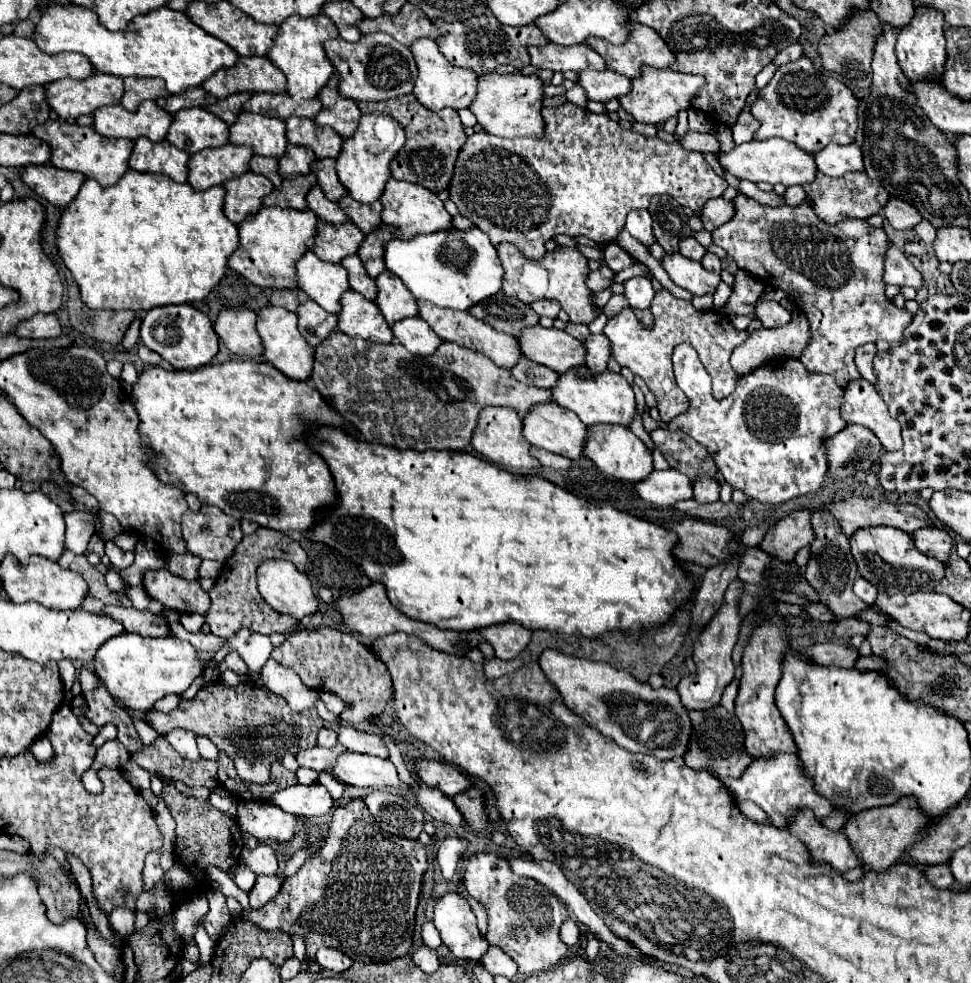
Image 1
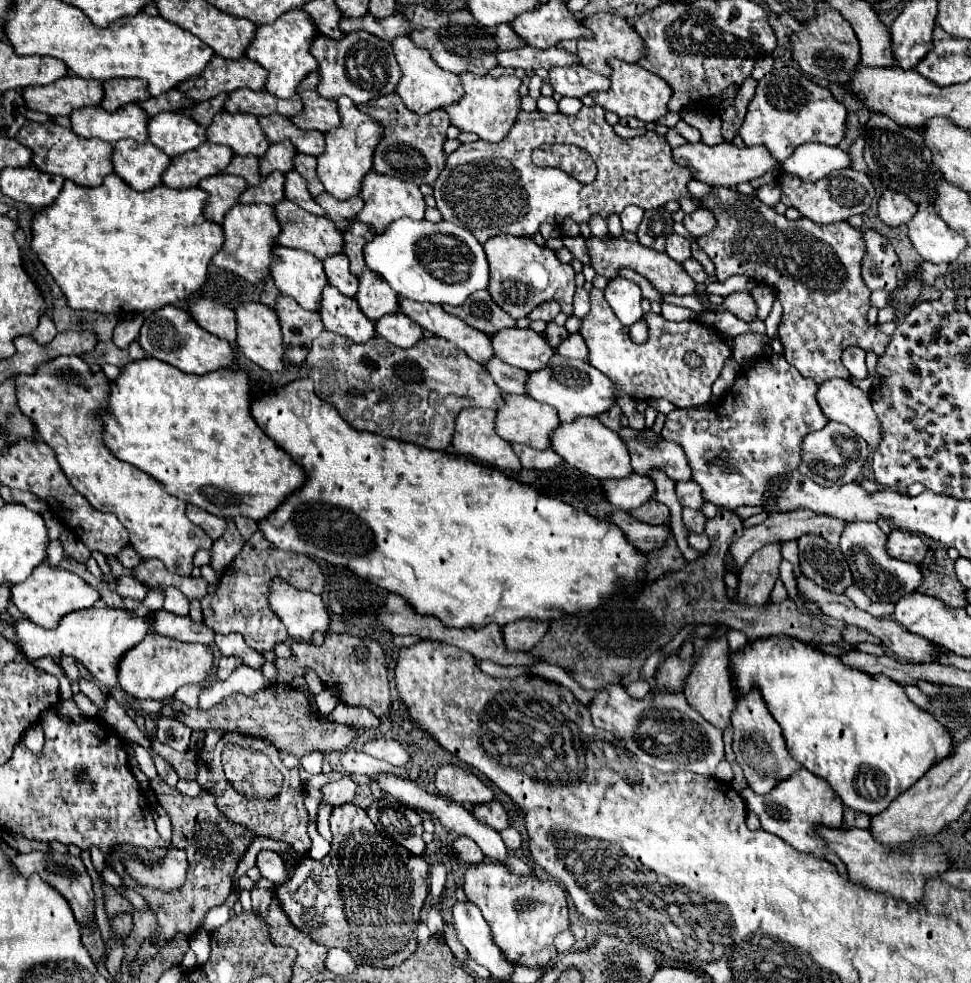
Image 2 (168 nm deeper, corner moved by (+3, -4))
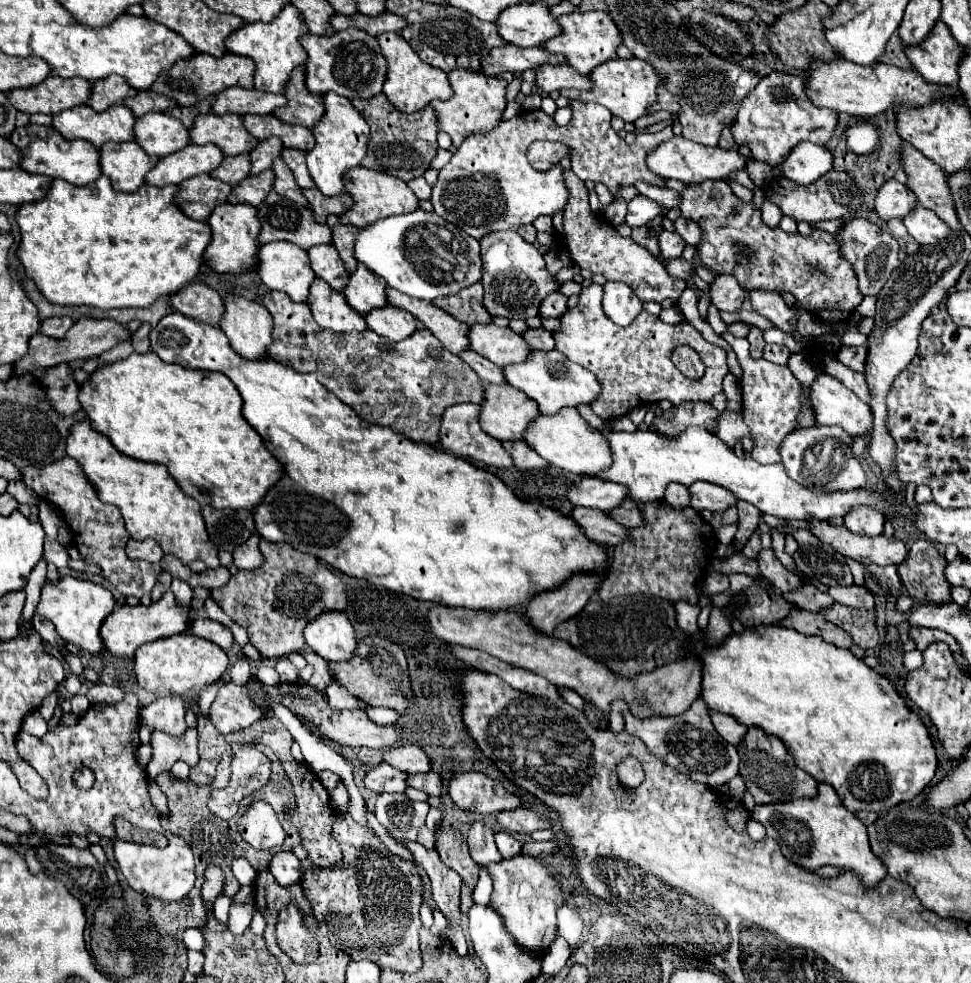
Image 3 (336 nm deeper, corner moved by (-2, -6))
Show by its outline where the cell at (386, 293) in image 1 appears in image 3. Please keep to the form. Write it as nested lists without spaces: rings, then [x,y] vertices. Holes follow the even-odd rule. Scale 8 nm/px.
[[[358,264],[356,270],[350,274],[348,284],[344,286],[346,302],[360,314],[366,316],[368,310],[386,306],[386,282],[370,272],[366,266]]]

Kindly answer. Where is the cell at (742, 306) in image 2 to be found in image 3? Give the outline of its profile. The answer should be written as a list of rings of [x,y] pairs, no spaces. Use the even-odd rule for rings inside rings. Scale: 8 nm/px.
[[[728,274],[716,276],[710,284],[710,300],[718,310],[738,312],[742,308],[744,296],[746,296],[746,292],[738,284],[738,280]]]

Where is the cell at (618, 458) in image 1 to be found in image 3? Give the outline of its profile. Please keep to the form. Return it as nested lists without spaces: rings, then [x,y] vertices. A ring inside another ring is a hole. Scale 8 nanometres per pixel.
[[[564,408],[558,410],[556,414],[538,414],[522,434],[524,442],[536,450],[544,460],[548,460],[552,466],[572,472],[572,474],[596,474],[610,466],[610,448],[604,438],[596,428],[592,428],[584,418],[578,414],[576,408]]]

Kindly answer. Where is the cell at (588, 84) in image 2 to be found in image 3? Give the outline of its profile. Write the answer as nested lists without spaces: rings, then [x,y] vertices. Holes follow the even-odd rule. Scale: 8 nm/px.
[[[544,64],[536,68],[536,82],[534,82],[542,92],[552,92],[552,90],[562,90],[562,88],[576,88],[576,90],[586,90],[590,86],[590,78],[578,74],[572,66],[568,64]]]

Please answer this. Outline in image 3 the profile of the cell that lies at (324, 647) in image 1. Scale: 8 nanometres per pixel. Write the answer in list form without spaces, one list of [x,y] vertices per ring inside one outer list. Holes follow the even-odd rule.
[[[368,636],[358,640],[358,654],[346,662],[330,662],[330,672],[334,680],[338,680],[350,694],[366,700],[370,706],[386,706],[396,712],[404,712],[408,708],[408,692],[410,692],[410,676],[408,664],[402,648],[386,638]]]

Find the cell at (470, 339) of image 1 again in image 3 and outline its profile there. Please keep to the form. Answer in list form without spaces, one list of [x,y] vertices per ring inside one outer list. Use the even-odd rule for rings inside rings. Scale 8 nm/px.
[[[386,288],[386,298],[388,298],[388,304],[396,308],[404,308],[416,320],[420,320],[452,354],[460,354],[460,350],[468,348],[468,342],[466,342],[468,326],[458,322],[456,318],[450,318],[450,314],[446,314],[444,310],[434,308],[432,302],[410,298],[394,288]]]

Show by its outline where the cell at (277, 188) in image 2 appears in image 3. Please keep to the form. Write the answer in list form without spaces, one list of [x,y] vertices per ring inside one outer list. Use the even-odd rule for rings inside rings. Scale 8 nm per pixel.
[[[264,170],[258,176],[248,176],[232,188],[230,202],[244,202],[258,206],[258,202],[262,202],[262,198],[272,190],[272,184],[274,184],[272,170]]]

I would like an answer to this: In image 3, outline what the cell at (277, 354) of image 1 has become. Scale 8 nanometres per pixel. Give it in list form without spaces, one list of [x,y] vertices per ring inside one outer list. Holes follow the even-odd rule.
[[[228,296],[224,300],[220,330],[240,356],[258,360],[266,356],[266,346],[270,344],[270,312],[260,302]]]

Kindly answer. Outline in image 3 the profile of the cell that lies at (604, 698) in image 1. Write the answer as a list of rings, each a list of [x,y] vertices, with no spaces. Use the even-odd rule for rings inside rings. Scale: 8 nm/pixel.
[[[698,698],[688,714],[682,714],[678,718],[646,718],[638,720],[630,712],[624,712],[624,722],[626,722],[626,732],[632,736],[638,736],[652,754],[662,758],[668,766],[674,766],[676,770],[684,772],[688,778],[694,782],[702,782],[710,788],[720,786],[730,782],[738,774],[738,750],[730,746],[726,740],[720,738],[720,734],[714,730],[710,722],[710,712],[708,706],[702,704]]]

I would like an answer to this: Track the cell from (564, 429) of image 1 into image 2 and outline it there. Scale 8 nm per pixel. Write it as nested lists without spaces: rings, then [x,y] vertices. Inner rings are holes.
[[[527,394],[503,396],[505,408],[497,410],[497,434],[507,442],[519,442],[539,450],[551,448],[551,434],[561,426],[557,410]]]

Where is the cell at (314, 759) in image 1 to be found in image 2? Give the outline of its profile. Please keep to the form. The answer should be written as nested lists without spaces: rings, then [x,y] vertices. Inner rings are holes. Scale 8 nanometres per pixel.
[[[349,748],[347,752],[341,754],[341,768],[345,770],[345,774],[349,776],[359,776],[361,782],[367,780],[367,776],[375,776],[377,772],[393,772],[397,776],[409,776],[405,768],[397,768],[391,764],[385,764],[383,760],[371,758],[355,748]]]

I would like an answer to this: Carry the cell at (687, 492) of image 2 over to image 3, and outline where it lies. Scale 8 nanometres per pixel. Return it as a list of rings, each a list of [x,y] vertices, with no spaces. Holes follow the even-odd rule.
[[[672,482],[670,486],[666,486],[666,492],[664,492],[664,502],[674,506],[674,508],[682,508],[688,504],[688,488],[686,486],[678,486],[676,482]]]

